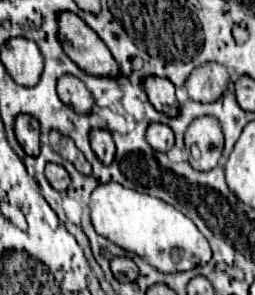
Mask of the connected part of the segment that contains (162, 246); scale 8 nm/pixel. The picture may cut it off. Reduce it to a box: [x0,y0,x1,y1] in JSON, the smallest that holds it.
[90,182,210,274]

